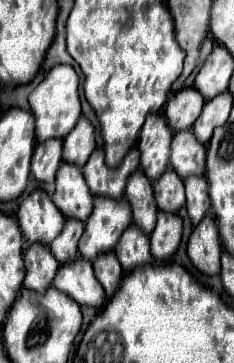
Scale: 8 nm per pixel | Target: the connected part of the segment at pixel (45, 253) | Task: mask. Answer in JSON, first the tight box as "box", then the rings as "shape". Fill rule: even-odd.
{"box":[24,245,58,293],"shape":[[[32,245],[32,249],[24,253],[24,263],[26,263],[24,287],[36,293],[44,293],[52,285],[52,277],[56,275],[58,269],[58,261],[52,257],[50,249],[46,245]]]}

